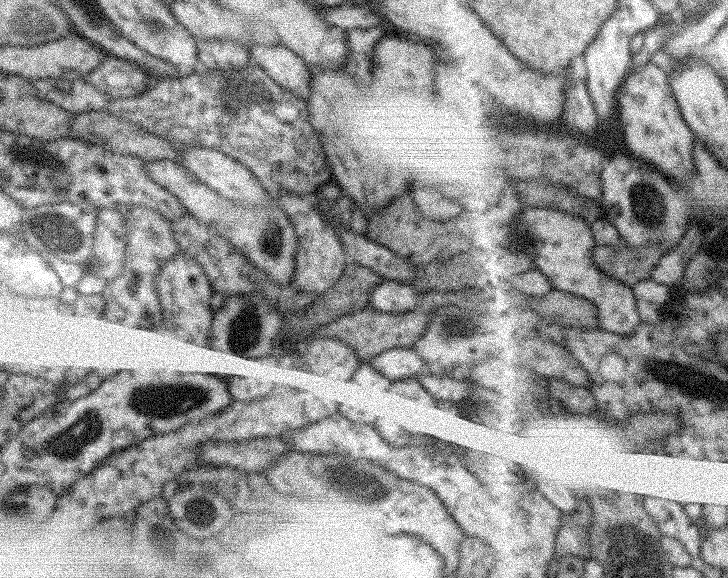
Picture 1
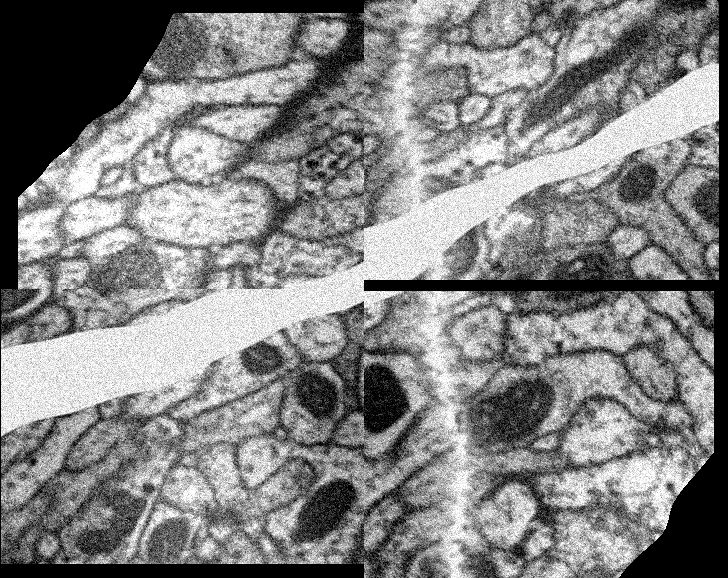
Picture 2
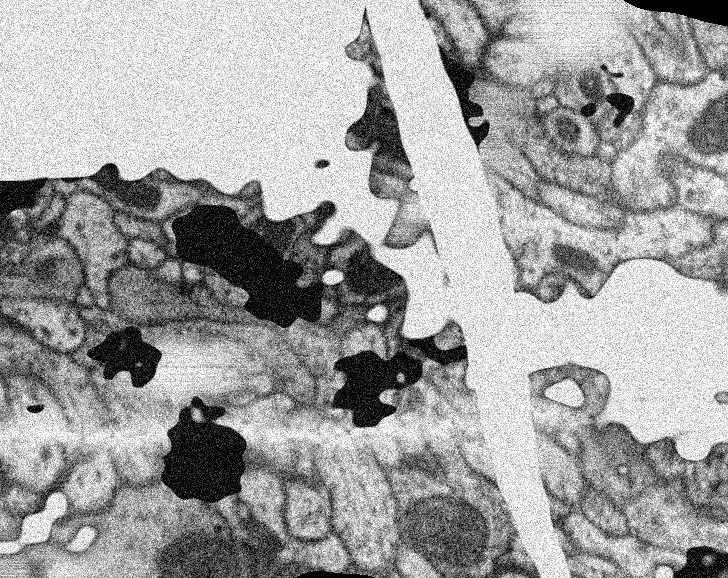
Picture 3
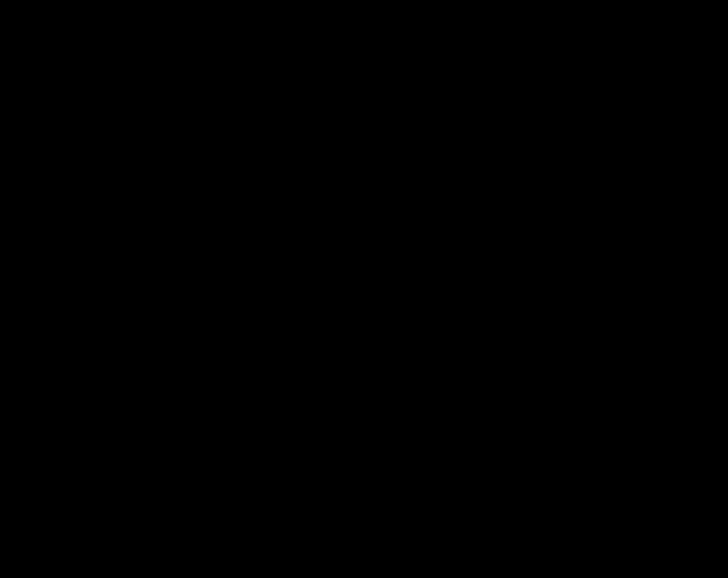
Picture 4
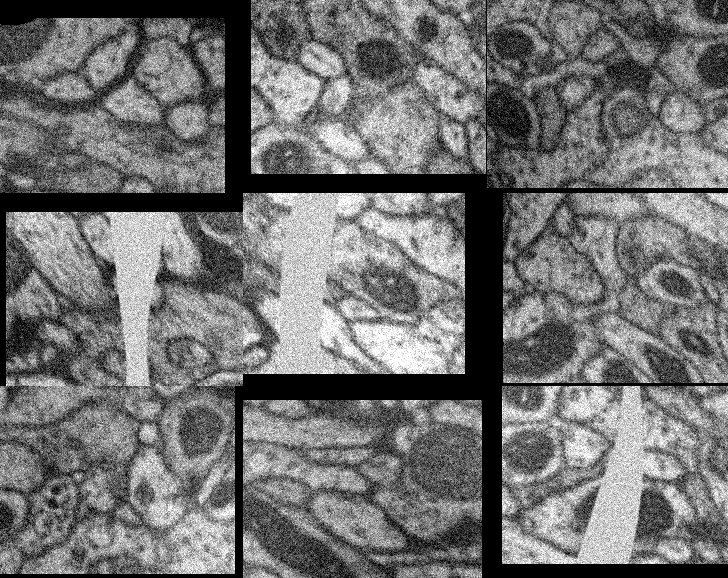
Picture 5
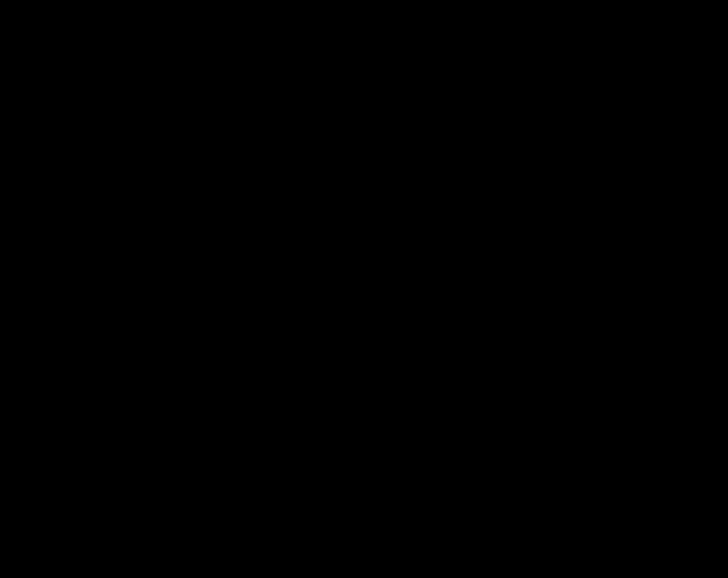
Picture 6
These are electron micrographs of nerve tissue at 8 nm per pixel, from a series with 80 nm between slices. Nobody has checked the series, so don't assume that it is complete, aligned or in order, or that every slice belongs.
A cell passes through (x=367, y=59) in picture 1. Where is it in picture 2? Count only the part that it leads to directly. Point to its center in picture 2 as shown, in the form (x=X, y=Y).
(x=152, y=167)

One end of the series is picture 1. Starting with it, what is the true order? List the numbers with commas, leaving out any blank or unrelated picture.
1, 2, 3, 5

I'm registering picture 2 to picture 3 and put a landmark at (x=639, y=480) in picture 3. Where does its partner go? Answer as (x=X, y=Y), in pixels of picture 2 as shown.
(x=104, y=484)

